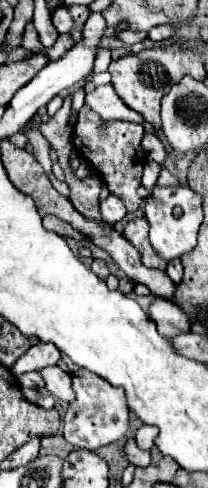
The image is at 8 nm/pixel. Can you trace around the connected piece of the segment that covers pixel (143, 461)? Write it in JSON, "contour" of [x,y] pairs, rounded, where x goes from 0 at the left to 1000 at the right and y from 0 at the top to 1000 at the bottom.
{"contour":[[[644,900],[606,908],[596,924],[606,924],[615,945],[625,945],[635,953],[654,953],[654,957],[712,957],[712,953],[721,953],[721,945],[731,945],[731,941],[721,941],[721,924],[683,924],[683,920],[663,920]]]}

